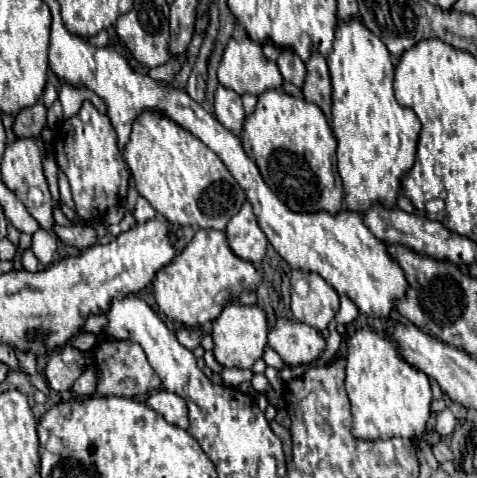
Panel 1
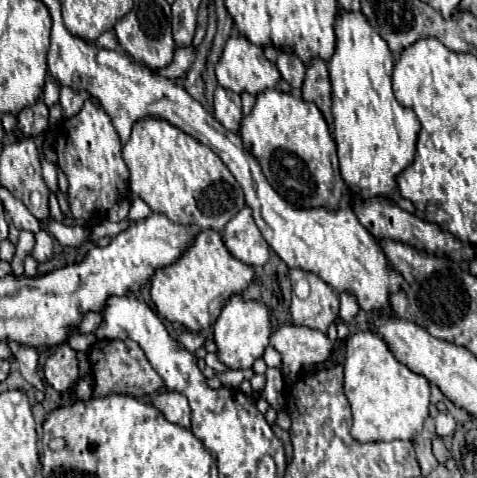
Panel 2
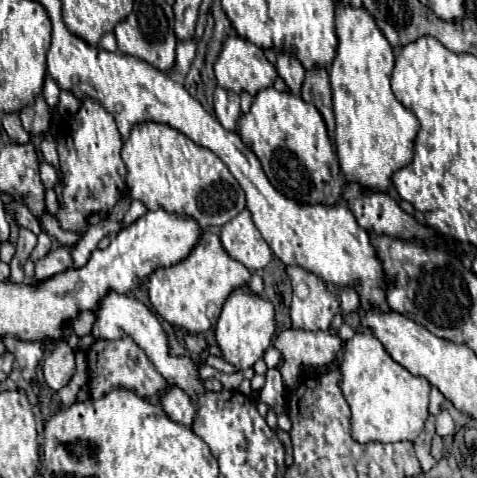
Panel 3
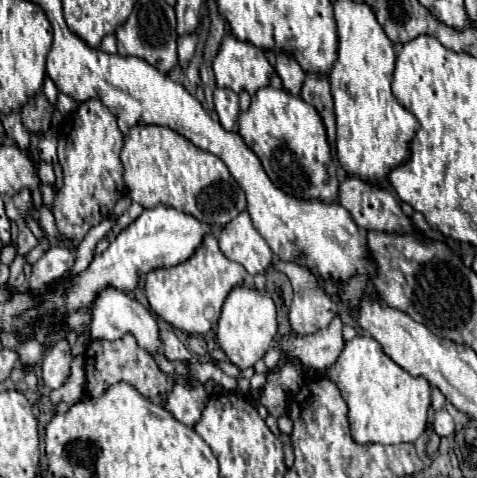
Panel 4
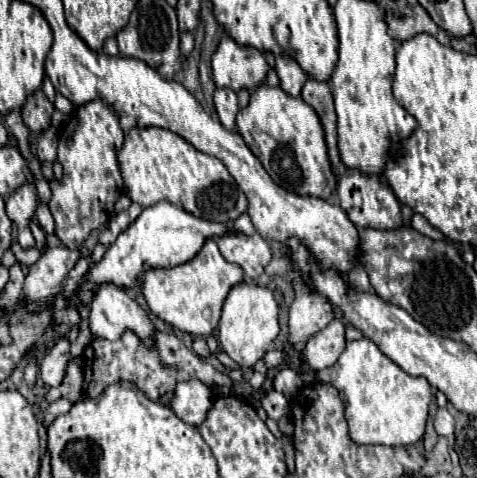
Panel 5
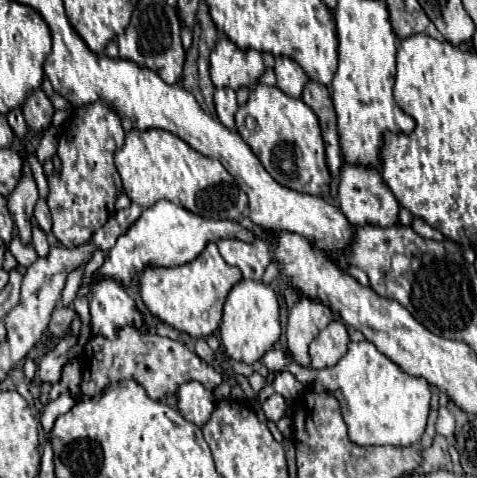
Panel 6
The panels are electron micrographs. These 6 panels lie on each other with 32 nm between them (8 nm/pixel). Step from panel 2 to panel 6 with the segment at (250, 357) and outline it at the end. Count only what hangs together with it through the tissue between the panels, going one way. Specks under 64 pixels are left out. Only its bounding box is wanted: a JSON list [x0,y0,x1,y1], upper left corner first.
[220,280,280,364]

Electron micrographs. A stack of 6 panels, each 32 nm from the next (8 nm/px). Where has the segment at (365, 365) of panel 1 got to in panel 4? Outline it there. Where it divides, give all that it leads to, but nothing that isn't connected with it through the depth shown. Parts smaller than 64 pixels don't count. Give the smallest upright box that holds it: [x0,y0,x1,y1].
[320,336,430,444]

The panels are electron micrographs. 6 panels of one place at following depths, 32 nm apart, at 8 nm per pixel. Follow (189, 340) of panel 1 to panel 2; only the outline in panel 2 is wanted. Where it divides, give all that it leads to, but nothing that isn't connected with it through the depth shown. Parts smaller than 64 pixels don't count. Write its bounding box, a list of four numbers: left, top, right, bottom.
[180,332,204,354]

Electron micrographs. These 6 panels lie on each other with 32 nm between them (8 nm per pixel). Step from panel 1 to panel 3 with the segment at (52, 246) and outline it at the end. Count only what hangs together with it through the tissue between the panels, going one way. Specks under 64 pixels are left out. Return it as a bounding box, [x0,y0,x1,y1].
[30,232,50,262]

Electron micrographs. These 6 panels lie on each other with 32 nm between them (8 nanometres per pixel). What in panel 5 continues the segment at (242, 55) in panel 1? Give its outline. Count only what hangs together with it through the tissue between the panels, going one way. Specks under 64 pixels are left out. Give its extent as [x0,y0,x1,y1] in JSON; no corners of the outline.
[212,36,268,90]

